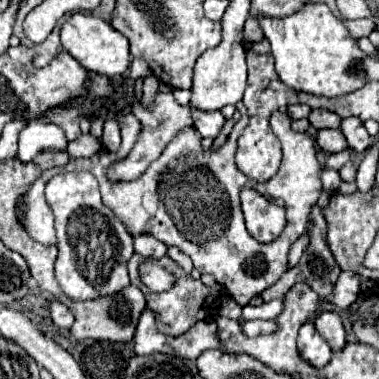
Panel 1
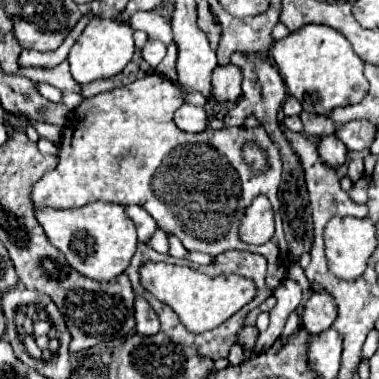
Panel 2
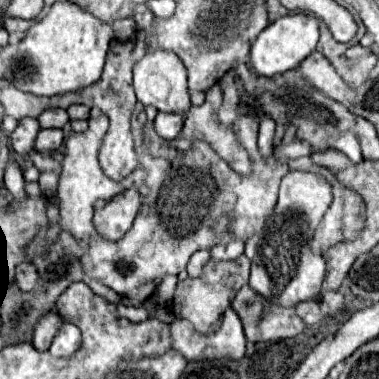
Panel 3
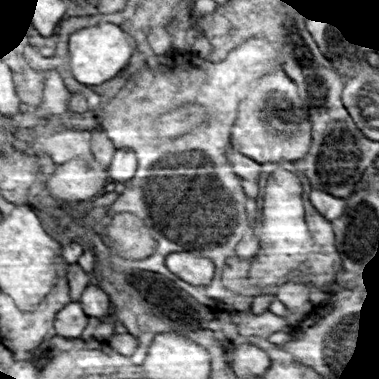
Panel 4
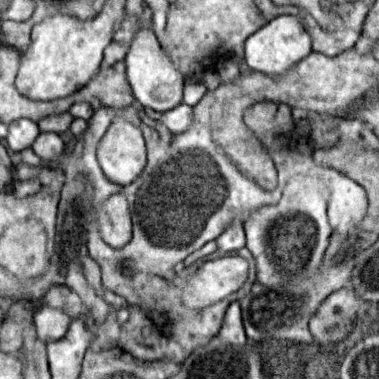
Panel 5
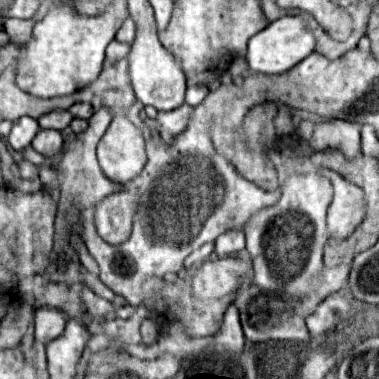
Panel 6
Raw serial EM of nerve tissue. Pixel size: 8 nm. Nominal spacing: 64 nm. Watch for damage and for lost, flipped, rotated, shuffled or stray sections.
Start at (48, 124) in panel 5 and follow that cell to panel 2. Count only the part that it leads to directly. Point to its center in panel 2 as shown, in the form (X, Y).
(319, 126)

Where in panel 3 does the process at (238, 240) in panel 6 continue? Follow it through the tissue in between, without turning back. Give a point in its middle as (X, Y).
(230, 251)

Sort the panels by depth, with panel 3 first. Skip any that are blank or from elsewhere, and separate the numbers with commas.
3, 1, 6, 5, 4, 2

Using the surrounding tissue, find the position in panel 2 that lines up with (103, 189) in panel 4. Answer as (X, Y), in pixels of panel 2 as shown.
(223, 110)

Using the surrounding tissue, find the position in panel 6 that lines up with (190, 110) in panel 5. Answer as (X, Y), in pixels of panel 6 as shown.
(191, 110)

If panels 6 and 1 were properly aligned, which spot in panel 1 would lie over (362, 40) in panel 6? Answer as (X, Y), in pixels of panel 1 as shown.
(16, 40)

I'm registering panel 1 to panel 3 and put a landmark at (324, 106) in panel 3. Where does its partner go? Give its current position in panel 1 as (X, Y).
(54, 106)

